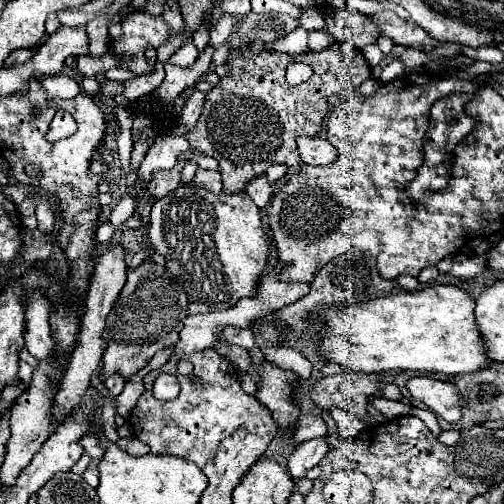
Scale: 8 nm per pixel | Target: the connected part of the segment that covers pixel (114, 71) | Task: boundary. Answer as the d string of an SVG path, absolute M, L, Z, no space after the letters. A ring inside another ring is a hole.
M112 68L105 72L104 76L107 79L118 81L118 82L124 82L126 80L134 78L136 75L133 74L130 70L125 70L123 68Z

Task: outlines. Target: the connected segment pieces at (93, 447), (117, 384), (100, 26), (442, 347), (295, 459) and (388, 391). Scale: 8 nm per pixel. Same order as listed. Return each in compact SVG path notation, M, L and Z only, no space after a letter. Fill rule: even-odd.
M85 434L85 438L81 438L81 446L83 446L85 454L89 454L91 458L101 458L103 456L103 450L99 448L99 444L97 444L93 434Z
M111 374L111 376L105 380L105 386L107 386L107 390L111 392L111 396L117 396L117 394L121 394L121 390L123 390L123 386L125 386L125 378L123 378L121 374Z
M105 14L105 16L97 16L87 24L87 32L89 32L89 54L91 56L99 56L103 52L107 52L107 42L109 42L109 34L107 34L107 24L113 18L113 14Z
M435 284L415 292L403 292L395 296L385 296L369 300L365 304L349 306L341 312L327 310L325 314L329 326L325 338L321 340L321 356L343 364L353 372L441 372L447 376L459 376L469 372L485 370L493 364L489 358L489 348L483 344L483 338L475 322L475 298L469 296L463 288L455 284Z
M315 438L315 440L309 440L309 442L303 442L299 444L293 454L289 456L289 474L293 478L293 482L297 484L301 478L305 478L305 472L311 468L311 466L317 466L319 460L327 454L327 442L325 438Z
M381 382L381 396L387 400L401 400L401 392L393 382Z

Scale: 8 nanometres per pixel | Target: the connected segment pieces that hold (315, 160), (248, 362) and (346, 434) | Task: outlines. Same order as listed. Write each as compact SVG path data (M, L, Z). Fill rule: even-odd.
M301 136L297 138L297 146L299 146L301 160L305 164L325 166L325 164L331 164L337 156L337 150L333 148L333 144L323 136Z
M221 342L221 344L215 344L217 352L219 354L227 354L229 360L237 366L237 370L241 370L243 374L249 372L249 368L253 366L253 358L251 354L245 350L245 348L239 348L239 346L233 346L233 344L227 344L227 342Z
M333 408L331 416L333 416L333 420L335 420L337 428L339 428L339 436L341 438L355 438L365 428L365 424L359 418L355 418L353 414L349 414L345 410Z

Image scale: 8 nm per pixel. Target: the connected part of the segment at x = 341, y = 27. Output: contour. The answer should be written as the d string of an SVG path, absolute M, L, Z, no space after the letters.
M337 10L329 14L327 32L339 42L351 42L359 50L373 44L381 36L381 32L365 20L365 16L355 16L355 10Z

